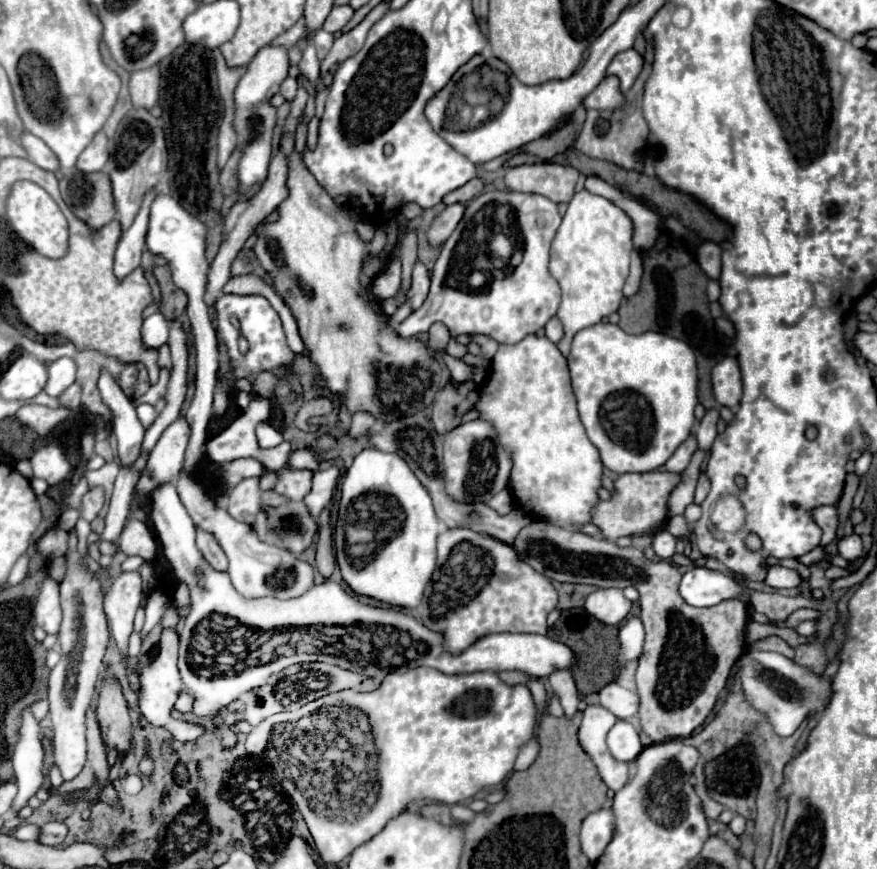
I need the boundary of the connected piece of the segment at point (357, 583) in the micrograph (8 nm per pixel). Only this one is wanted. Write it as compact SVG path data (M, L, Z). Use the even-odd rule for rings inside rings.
M365 449L353 459L341 485L335 547L337 547L337 563L341 567L341 575L355 593L397 607L409 607L409 609L417 607L423 597L423 589L435 571L435 555L437 555L435 547L437 547L439 529L441 525L439 519L435 517L431 497L423 489L415 473L411 473L411 467L407 465L407 461L403 461L403 457L399 457L397 453L383 453L379 449ZM369 493L373 493L373 501L371 501L373 511L385 511L385 515L397 515L399 529L395 537L379 543L373 555L365 557L363 567L355 567L351 565L345 553L345 531L343 531L345 515L351 503L355 503L357 499L365 495L371 499Z

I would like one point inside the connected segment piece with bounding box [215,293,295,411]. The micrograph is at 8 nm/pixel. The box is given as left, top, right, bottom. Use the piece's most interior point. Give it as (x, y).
(267, 350)

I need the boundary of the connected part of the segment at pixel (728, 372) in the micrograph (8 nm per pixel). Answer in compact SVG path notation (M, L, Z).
M725 357L721 363L717 363L711 371L711 381L717 403L737 409L741 397L741 373L737 359Z

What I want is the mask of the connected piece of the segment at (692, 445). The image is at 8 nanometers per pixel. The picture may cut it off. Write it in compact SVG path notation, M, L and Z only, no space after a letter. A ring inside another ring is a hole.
M689 435L679 447L677 451L671 455L671 459L665 463L667 471L673 471L673 473L683 473L691 461L691 455L695 453L697 449L697 439L695 435Z

